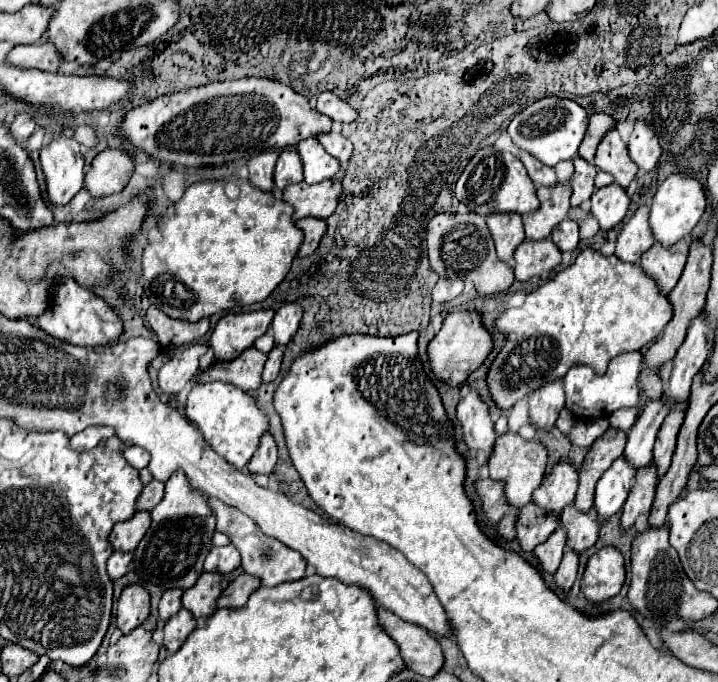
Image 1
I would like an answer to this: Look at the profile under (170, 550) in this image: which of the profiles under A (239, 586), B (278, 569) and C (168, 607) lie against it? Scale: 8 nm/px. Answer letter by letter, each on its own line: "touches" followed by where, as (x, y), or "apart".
A: apart
B: touches (213, 512)
C: touches (175, 588)

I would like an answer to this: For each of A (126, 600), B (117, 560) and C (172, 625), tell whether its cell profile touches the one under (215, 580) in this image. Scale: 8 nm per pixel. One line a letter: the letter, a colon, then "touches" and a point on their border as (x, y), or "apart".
A: apart
B: apart
C: touches (189, 611)

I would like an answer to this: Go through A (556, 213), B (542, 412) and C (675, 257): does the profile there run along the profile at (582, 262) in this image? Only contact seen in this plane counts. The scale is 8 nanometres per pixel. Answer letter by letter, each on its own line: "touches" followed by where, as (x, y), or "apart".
A: apart
B: touches (542, 385)
C: touches (653, 278)

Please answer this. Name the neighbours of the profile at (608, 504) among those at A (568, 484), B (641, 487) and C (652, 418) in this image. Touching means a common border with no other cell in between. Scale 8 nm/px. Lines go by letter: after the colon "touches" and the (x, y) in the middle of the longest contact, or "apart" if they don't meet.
A: apart
B: touches (630, 489)
C: touches (630, 462)

